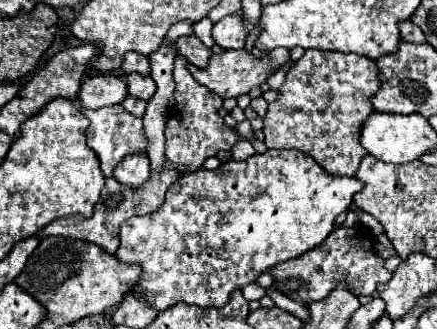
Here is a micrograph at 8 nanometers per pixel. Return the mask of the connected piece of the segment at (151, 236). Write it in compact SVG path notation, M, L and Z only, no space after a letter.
M268 149L246 161L222 163L214 171L200 169L184 175L170 187L160 211L146 217L132 217L122 223L116 257L122 263L140 263L142 277L132 291L160 311L178 301L198 307L222 307L234 289L254 283L260 273L274 265L318 247L334 229L336 217L350 209L354 193L362 187L364 183L356 177L328 175L302 151Z

